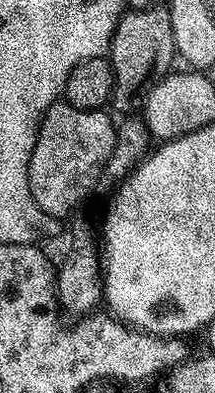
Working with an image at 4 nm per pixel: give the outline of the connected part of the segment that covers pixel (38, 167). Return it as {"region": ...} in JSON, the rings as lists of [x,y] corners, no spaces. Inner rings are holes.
{"region":[[[55,103],[42,117],[36,147],[28,163],[32,199],[49,217],[65,219],[99,184],[104,167],[114,150],[116,121],[102,109],[78,109]]]}

